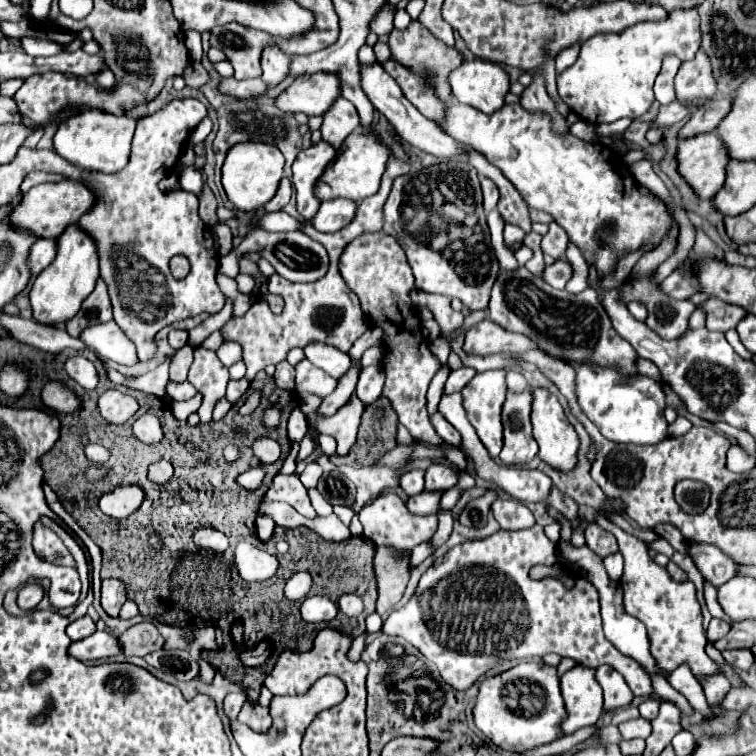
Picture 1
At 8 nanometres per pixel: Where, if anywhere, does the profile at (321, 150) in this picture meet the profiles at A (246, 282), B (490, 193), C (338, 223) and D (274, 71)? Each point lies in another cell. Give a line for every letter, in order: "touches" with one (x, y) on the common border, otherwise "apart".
A: apart
B: apart
C: touches (316, 212)
D: apart

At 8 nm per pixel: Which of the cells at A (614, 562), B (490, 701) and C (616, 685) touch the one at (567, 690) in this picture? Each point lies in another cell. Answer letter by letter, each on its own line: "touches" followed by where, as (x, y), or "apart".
A: apart
B: touches (564, 706)
C: touches (601, 690)

